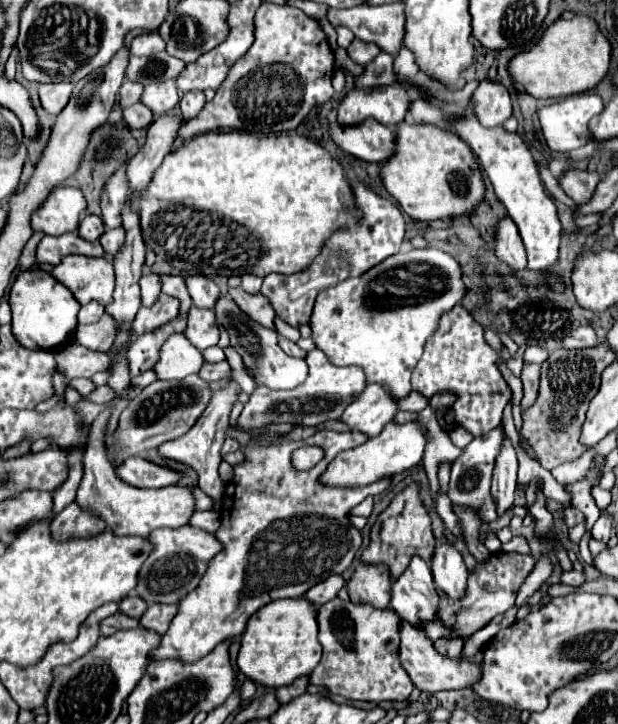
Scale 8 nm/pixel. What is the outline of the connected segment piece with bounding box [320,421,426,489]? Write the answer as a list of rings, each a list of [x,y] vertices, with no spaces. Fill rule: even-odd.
[[[414,421],[404,425],[390,423],[382,429],[378,437],[372,437],[354,449],[338,453],[334,461],[328,465],[328,469],[320,475],[320,483],[326,487],[344,487],[344,489],[366,487],[384,477],[392,477],[396,473],[412,469],[422,459],[424,447],[426,447],[426,433],[418,423]]]

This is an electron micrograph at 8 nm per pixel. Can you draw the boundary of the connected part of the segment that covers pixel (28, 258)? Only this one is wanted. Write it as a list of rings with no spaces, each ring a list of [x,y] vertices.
[[[34,233],[34,235],[28,239],[28,243],[24,245],[22,257],[20,257],[20,269],[22,269],[22,271],[36,267],[36,245],[38,245],[38,241],[40,241],[42,237],[44,237],[44,233]]]

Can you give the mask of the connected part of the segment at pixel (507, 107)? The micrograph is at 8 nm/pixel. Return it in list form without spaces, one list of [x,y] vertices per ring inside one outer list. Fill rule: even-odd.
[[[482,81],[472,99],[476,103],[476,117],[484,127],[502,125],[512,115],[512,99],[502,83]]]

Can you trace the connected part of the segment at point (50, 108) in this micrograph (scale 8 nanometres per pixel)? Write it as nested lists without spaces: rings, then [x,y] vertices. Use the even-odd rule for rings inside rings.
[[[54,83],[54,85],[40,85],[40,101],[42,101],[42,107],[50,113],[50,115],[58,115],[70,95],[72,95],[72,89],[74,85],[72,83]]]

